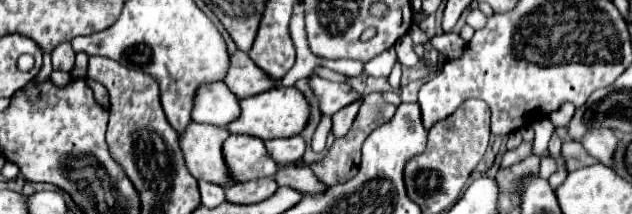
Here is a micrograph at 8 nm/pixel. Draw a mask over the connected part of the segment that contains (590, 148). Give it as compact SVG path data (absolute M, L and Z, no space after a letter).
M598 127L582 137L584 149L604 165L612 165L612 149L616 149L616 137L610 129Z

